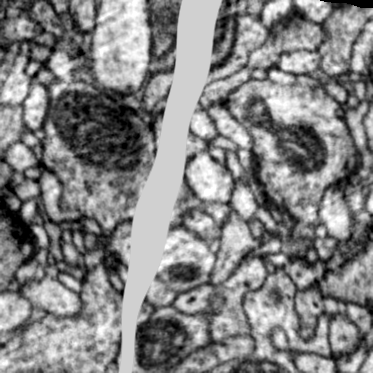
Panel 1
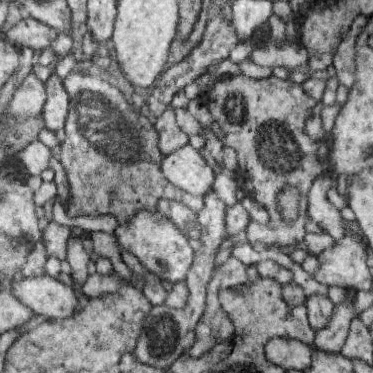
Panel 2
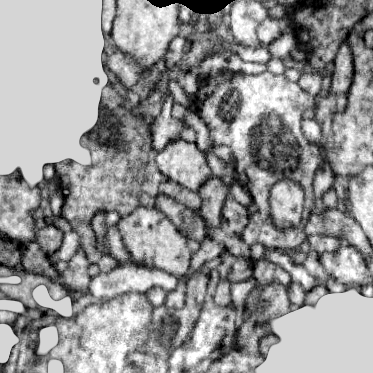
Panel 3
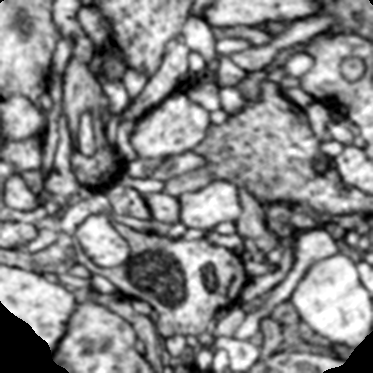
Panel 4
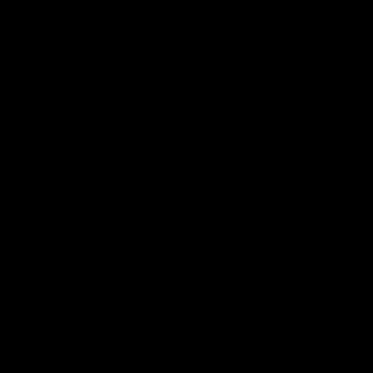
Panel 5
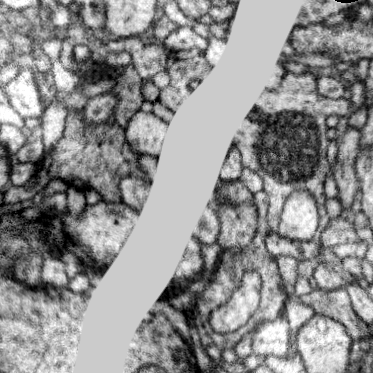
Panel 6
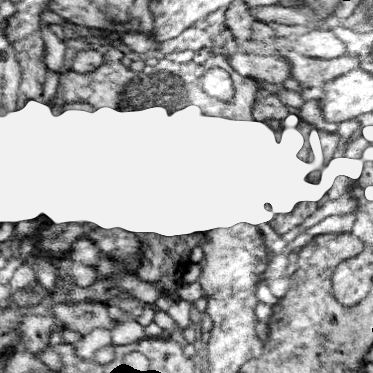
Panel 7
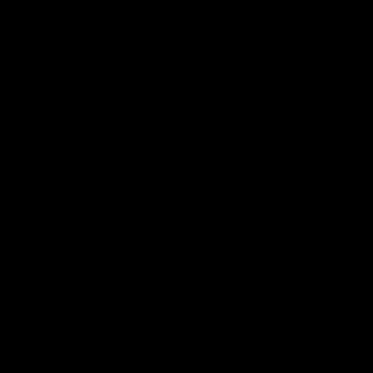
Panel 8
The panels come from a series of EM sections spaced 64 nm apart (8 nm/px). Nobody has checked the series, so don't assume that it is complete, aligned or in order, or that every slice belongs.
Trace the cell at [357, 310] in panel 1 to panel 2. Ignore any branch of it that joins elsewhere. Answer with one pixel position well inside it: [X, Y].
[337, 295]

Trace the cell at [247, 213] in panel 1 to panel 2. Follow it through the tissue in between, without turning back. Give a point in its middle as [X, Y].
[226, 183]

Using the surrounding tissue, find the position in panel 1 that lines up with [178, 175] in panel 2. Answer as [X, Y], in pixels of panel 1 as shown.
[194, 179]

